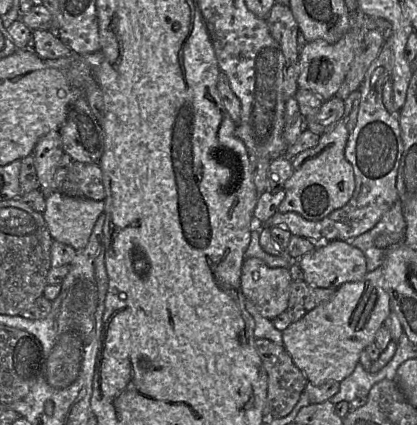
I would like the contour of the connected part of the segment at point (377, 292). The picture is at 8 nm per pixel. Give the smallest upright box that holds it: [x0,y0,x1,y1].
[282,267,391,386]

